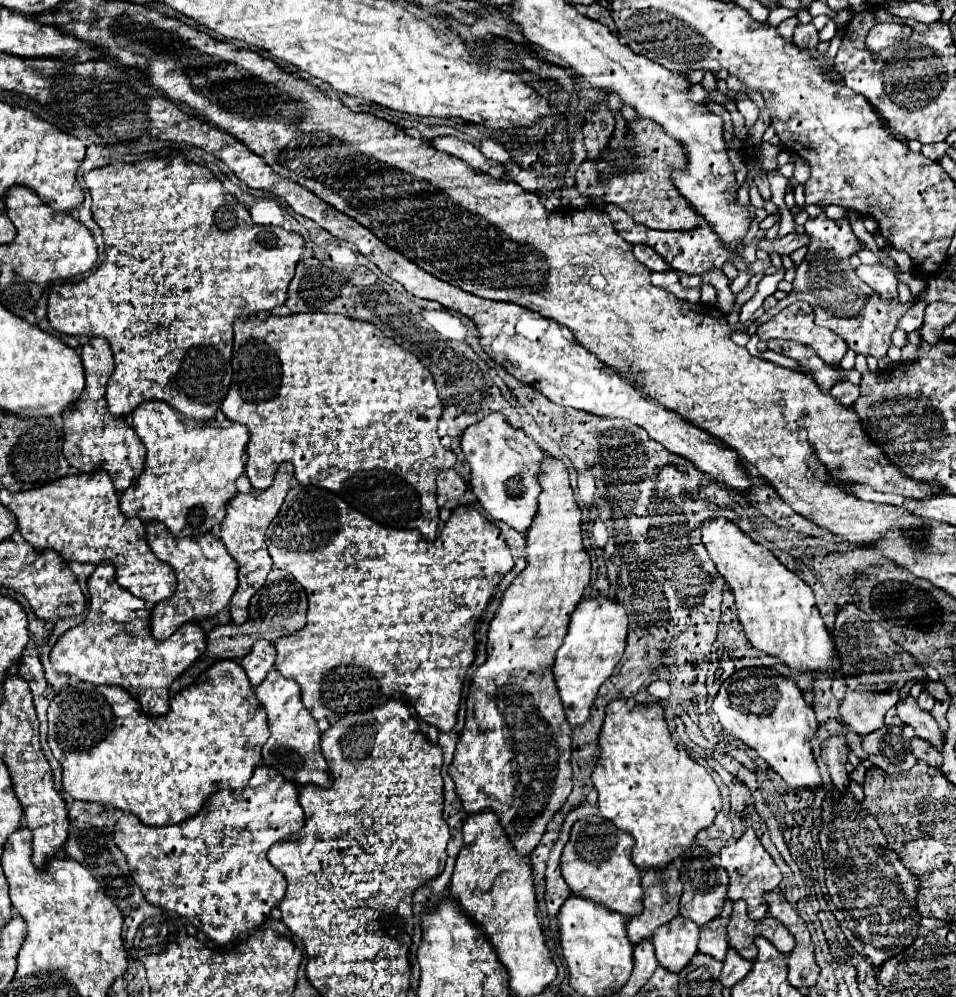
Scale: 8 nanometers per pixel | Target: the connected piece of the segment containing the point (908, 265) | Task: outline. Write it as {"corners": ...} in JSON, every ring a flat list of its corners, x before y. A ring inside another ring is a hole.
{"corners":[[884,247,884,253,888,253,888,257,892,257,896,261,896,265,900,267,900,271,914,271,914,265,912,265,912,259,906,255,906,253,898,253,898,249,892,249,892,247]]}

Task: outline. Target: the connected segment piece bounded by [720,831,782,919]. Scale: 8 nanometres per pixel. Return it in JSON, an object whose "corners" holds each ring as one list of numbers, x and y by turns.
{"corners":[[748,831,734,845,726,845,720,849,720,861,722,861,722,867,728,871,728,877,730,877,728,897,732,901,744,899,748,903,750,919,762,919,766,915,764,893,776,889,778,883,782,881,782,873,776,867,776,863,772,861,770,853,762,847,762,843,756,839,756,835,752,831]]}

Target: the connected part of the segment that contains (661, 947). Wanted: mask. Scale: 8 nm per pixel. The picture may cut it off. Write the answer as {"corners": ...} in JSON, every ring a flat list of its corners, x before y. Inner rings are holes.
{"corners":[[674,917,668,925,656,929,652,943,656,947,656,959,668,971,682,971,686,963,698,951,700,927,686,917]]}

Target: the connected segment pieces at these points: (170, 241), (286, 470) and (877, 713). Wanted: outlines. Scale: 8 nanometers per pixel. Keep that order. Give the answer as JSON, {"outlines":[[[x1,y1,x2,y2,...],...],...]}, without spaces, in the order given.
{"outlines":[[[174,157,174,159,150,159,150,161,138,161,138,163,110,163,100,169,92,169,84,173,84,183,90,189,92,195,92,215,94,221,100,225,104,231,104,245,106,245,106,259,104,263,84,281,80,283,60,283,50,287,50,297,48,297,48,321,50,327,58,333,64,335,86,335,86,337,104,337,114,353,116,369,112,379,108,381,106,389,106,401,108,401,108,411,114,417,126,417,132,413,138,403,144,401,166,401,172,409,180,411,188,419,196,421,208,421,216,415,220,409,230,381,232,381,232,323,236,319,248,319,254,313,260,311,272,311,278,305,286,303,288,295,288,283,294,277,294,267,302,255,304,249,304,239,298,233,286,231,282,227,274,225,256,225,248,213,246,207,242,207,224,187,222,183,212,175,210,169,200,167,196,163,186,161,184,157]],[[282,463,274,475,274,485,270,485,266,491,250,491,250,493,238,493,230,505,228,505,228,513,224,517,222,523,222,543,226,545,228,553,238,561,240,571,238,571,238,591,230,601,230,619,236,625,242,625,248,619,248,603,252,599,252,595,264,585,266,575,272,569,272,559,268,555,266,549,266,541,264,541,264,533,268,529,268,525,272,523,272,519,276,517,288,489,290,489,290,481,294,477,294,467,290,463]],[[901,671,902,675,897,683,897,689,882,691,882,693,854,693,848,691,842,705,840,705,840,715,842,723,858,733,858,735,868,735,874,729,880,729,884,725,884,715,886,711,898,703,900,690,905,685,907,671]]]}

